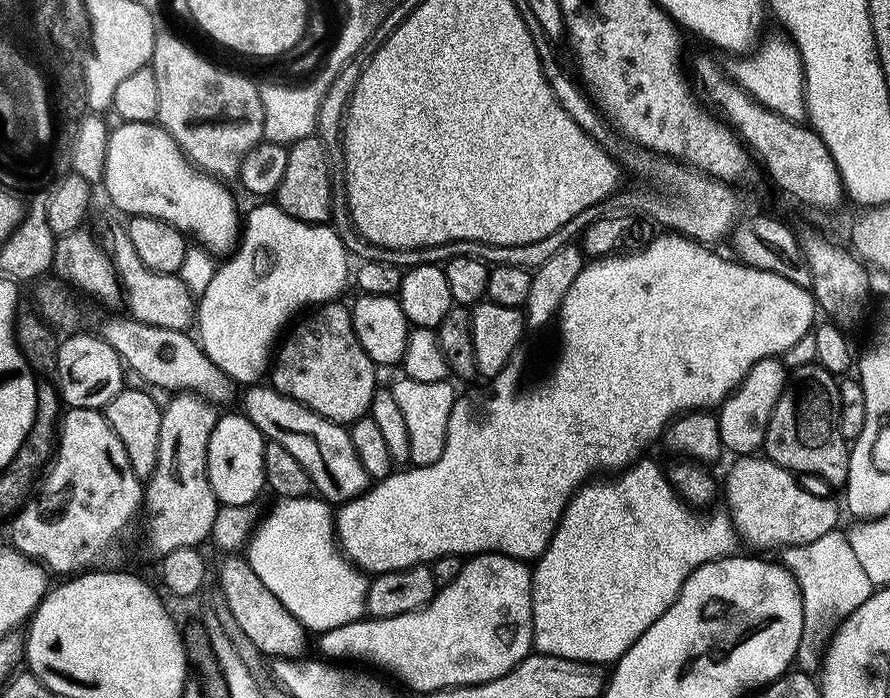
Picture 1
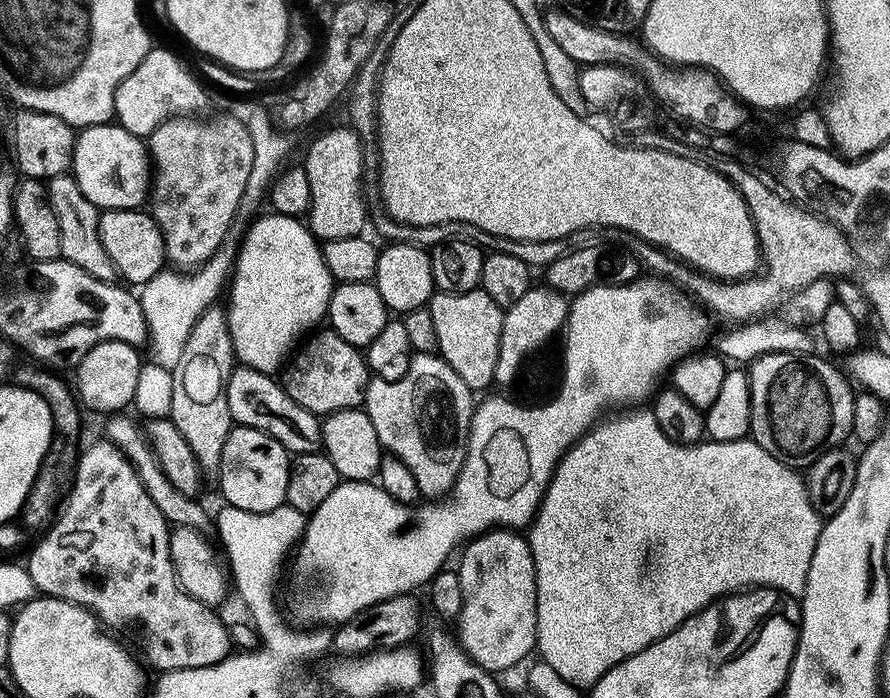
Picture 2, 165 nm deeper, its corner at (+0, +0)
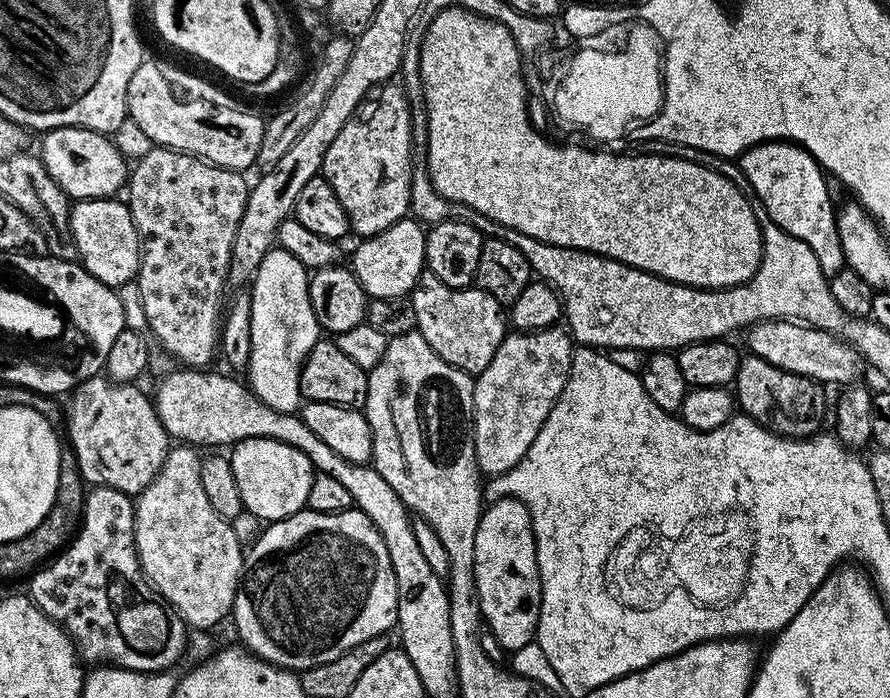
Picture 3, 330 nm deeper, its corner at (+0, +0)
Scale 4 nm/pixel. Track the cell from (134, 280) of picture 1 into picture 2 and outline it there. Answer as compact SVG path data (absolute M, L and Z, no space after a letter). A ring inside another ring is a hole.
M71 174L51 177L47 181L46 187L48 201L58 218L58 228L62 234L61 257L69 260L74 266L86 270L86 274L90 274L94 278L109 282L115 281L118 276L117 270L110 262L106 250L102 246L102 238L98 234L101 209L92 204L90 198L86 198L86 194L82 194L76 177Z

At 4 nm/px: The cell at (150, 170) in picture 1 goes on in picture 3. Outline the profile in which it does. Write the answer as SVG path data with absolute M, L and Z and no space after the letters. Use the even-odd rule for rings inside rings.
M54 128L43 133L38 155L46 166L50 178L73 201L102 200L117 195L116 191L125 187L129 179L124 156L111 144L103 132L89 128ZM125 179L125 180L124 180Z

